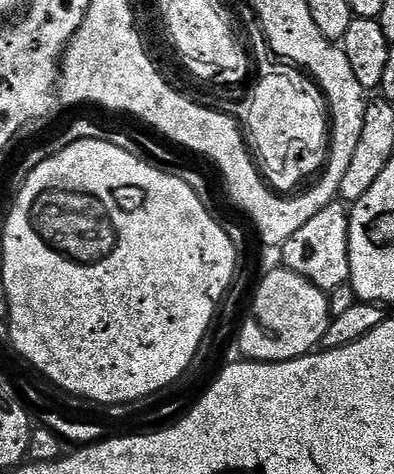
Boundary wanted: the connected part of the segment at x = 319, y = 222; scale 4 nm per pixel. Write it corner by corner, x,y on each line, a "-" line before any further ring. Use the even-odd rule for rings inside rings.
340,201
325,204
324,209
314,215
285,241
281,247
283,266
293,273
306,278
317,290
327,293
332,290
338,277
342,283
347,282
348,267
348,209

